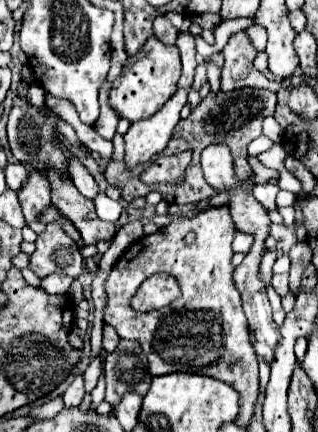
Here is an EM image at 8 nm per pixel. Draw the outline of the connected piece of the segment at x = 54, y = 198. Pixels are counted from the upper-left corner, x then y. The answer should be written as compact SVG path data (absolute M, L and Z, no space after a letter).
M47 168L47 178L51 184L51 204L59 210L63 218L75 224L85 244L97 244L99 240L111 240L117 234L113 222L103 222L95 214L93 200L81 196L81 192L73 186L65 174L55 168Z

